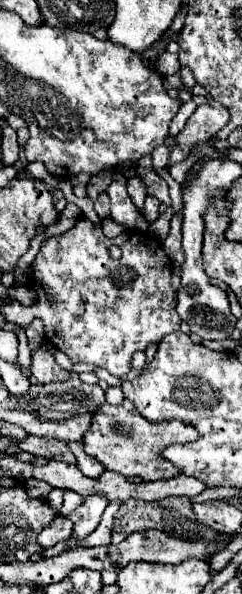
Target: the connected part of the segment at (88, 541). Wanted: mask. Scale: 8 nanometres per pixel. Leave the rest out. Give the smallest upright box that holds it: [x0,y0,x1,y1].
[46,502,119,556]

